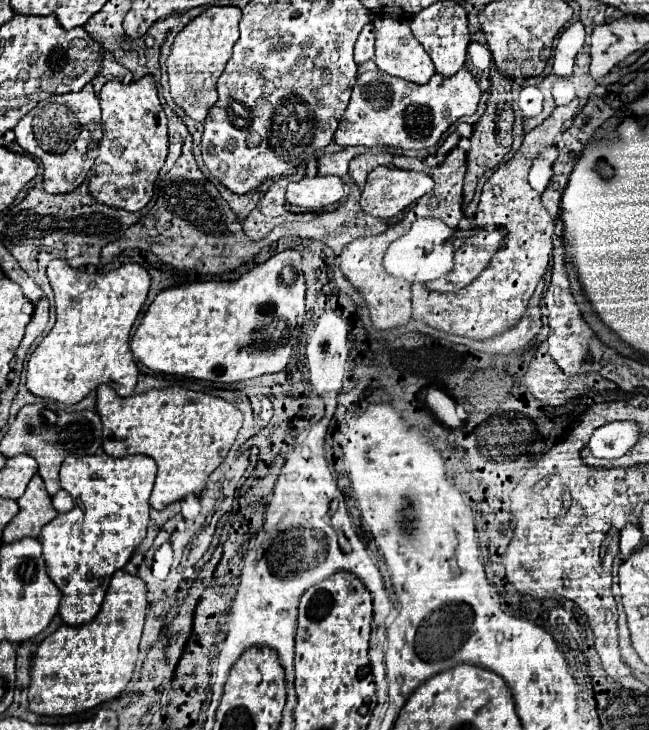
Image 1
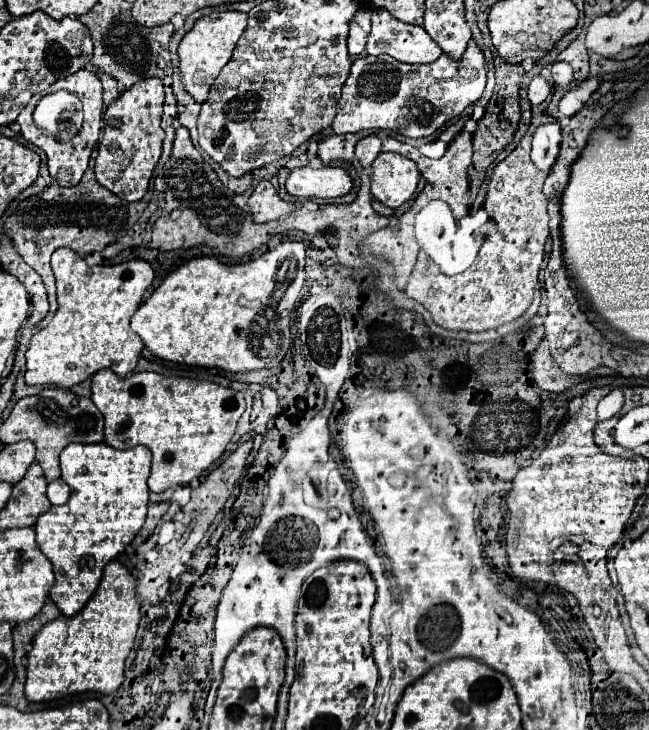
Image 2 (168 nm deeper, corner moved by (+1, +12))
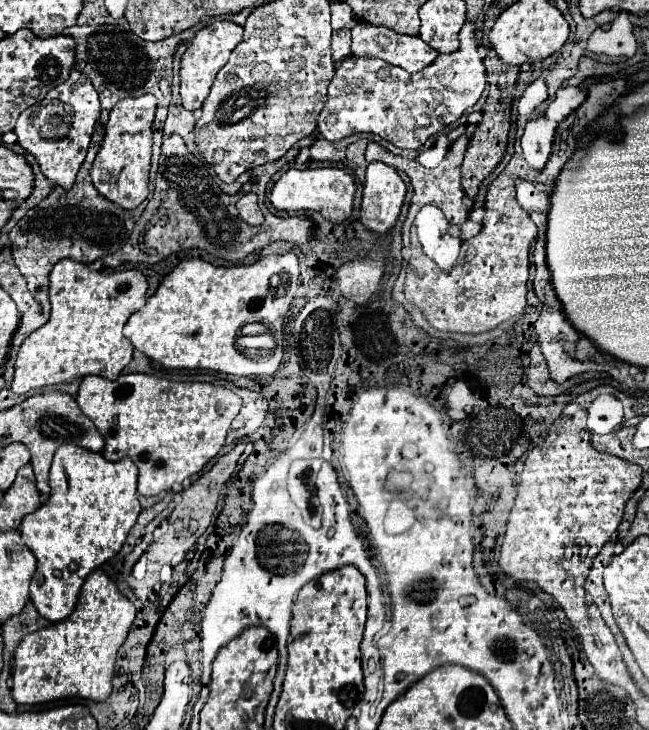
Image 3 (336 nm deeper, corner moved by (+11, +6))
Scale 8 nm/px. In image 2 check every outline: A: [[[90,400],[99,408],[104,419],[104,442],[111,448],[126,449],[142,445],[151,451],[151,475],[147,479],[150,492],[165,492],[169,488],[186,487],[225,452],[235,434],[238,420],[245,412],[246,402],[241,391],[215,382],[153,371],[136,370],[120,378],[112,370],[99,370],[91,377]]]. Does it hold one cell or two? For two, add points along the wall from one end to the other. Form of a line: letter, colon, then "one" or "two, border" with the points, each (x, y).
A: one

